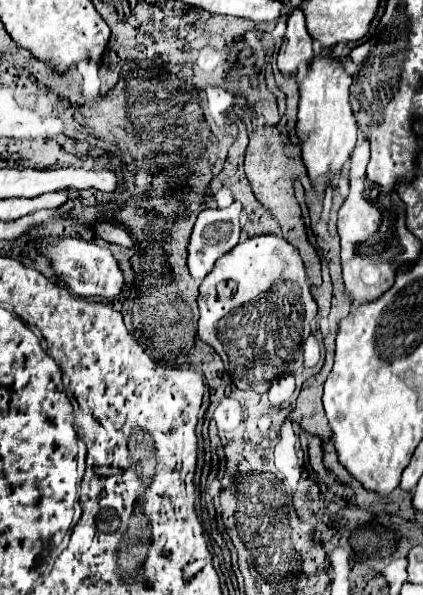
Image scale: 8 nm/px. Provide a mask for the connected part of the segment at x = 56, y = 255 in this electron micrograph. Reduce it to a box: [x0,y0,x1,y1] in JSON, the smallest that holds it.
[36,239,124,299]

